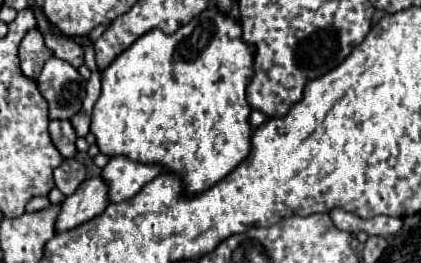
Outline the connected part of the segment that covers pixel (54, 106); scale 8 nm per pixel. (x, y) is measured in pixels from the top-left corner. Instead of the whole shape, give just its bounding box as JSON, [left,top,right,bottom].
[38,58,86,120]

